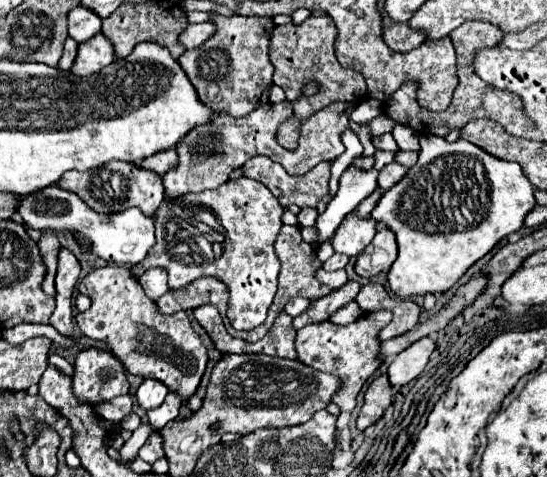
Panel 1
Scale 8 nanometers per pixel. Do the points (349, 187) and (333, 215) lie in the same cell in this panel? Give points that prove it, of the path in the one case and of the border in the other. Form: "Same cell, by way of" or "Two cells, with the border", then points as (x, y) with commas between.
Same cell, by way of (345, 201)

